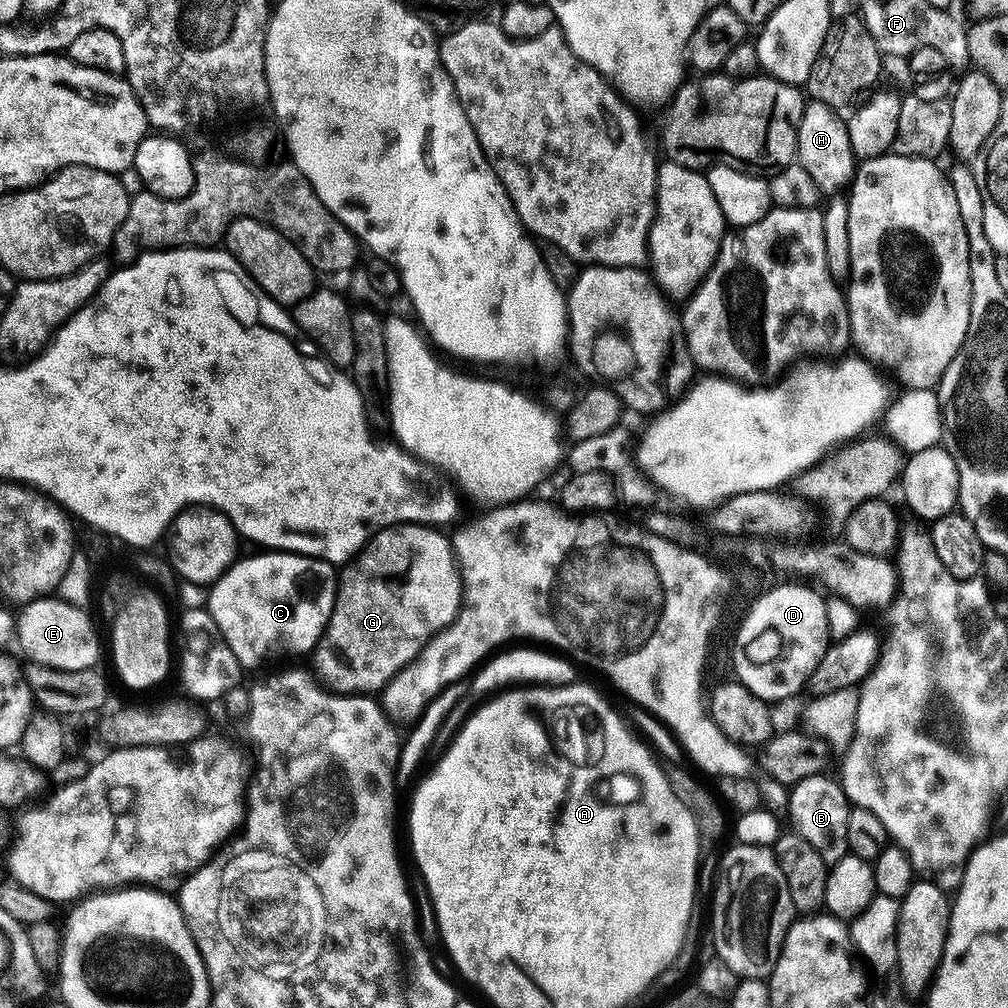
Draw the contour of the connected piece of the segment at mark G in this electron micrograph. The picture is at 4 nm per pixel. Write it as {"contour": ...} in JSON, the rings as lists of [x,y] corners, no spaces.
{"contour":[[[418,523],[395,524],[389,528],[384,528],[381,532],[375,532],[368,539],[367,544],[356,553],[355,557],[339,569],[334,610],[330,614],[330,622],[326,626],[326,630],[320,636],[320,641],[316,643],[316,647],[310,656],[313,664],[311,667],[323,687],[337,694],[379,693],[427,646],[431,636],[435,636],[450,622],[454,622],[454,618],[459,614],[460,606],[464,599],[464,588],[460,585],[460,567],[456,564],[456,556],[452,552],[452,541],[447,535],[443,536],[440,532],[443,531],[427,524]]]}

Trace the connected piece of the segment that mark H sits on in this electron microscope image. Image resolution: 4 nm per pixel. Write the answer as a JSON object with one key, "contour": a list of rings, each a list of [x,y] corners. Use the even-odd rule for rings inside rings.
{"contour":[[[817,100],[805,103],[802,122],[798,126],[796,160],[814,178],[821,194],[840,194],[851,185],[858,161],[850,146],[850,134],[845,117]]]}

